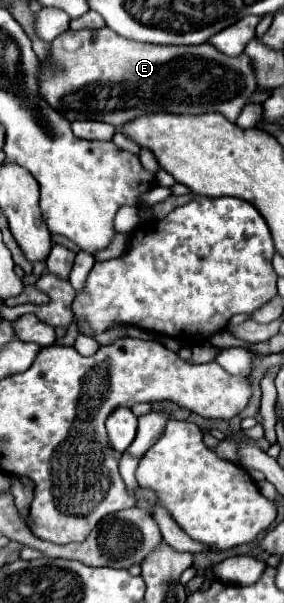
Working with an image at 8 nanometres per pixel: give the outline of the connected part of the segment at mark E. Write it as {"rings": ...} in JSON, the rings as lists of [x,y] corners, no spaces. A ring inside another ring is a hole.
{"rings":[[[82,29],[66,31],[52,41],[52,61],[60,65],[58,71],[52,65],[42,67],[40,93],[48,103],[60,111],[68,121],[96,119],[122,127],[128,121],[146,113],[176,113],[176,115],[202,115],[208,111],[222,113],[228,121],[236,121],[240,109],[246,105],[248,97],[256,91],[254,69],[250,59],[242,53],[240,57],[226,57],[216,51],[210,43],[196,47],[174,47],[174,45],[148,45],[140,41],[130,41],[116,35],[112,29]]]}

